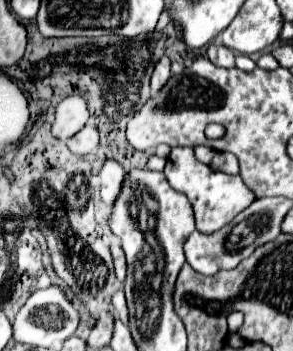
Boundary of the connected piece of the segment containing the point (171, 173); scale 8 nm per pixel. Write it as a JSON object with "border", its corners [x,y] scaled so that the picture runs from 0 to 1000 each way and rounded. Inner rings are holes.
{"border":[[[590,422],[584,427],[584,439],[570,450],[570,473],[563,473],[563,507],[577,513],[584,530],[597,530],[597,541],[618,541],[625,553],[638,553],[638,564],[666,598],[672,655],[693,667],[720,667],[720,661],[747,655],[754,644],[788,632],[816,604],[829,604],[870,570],[870,553],[829,524],[823,501],[761,496],[761,490],[741,490],[720,473],[679,462],[666,450],[659,422]]]}

